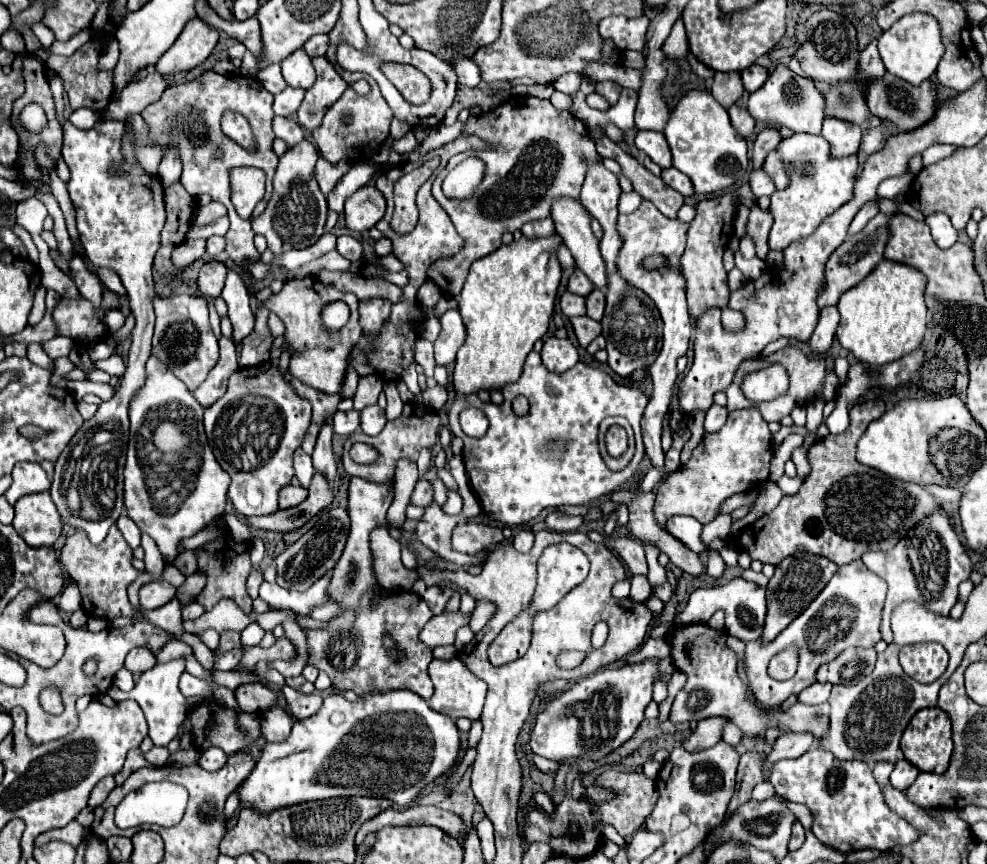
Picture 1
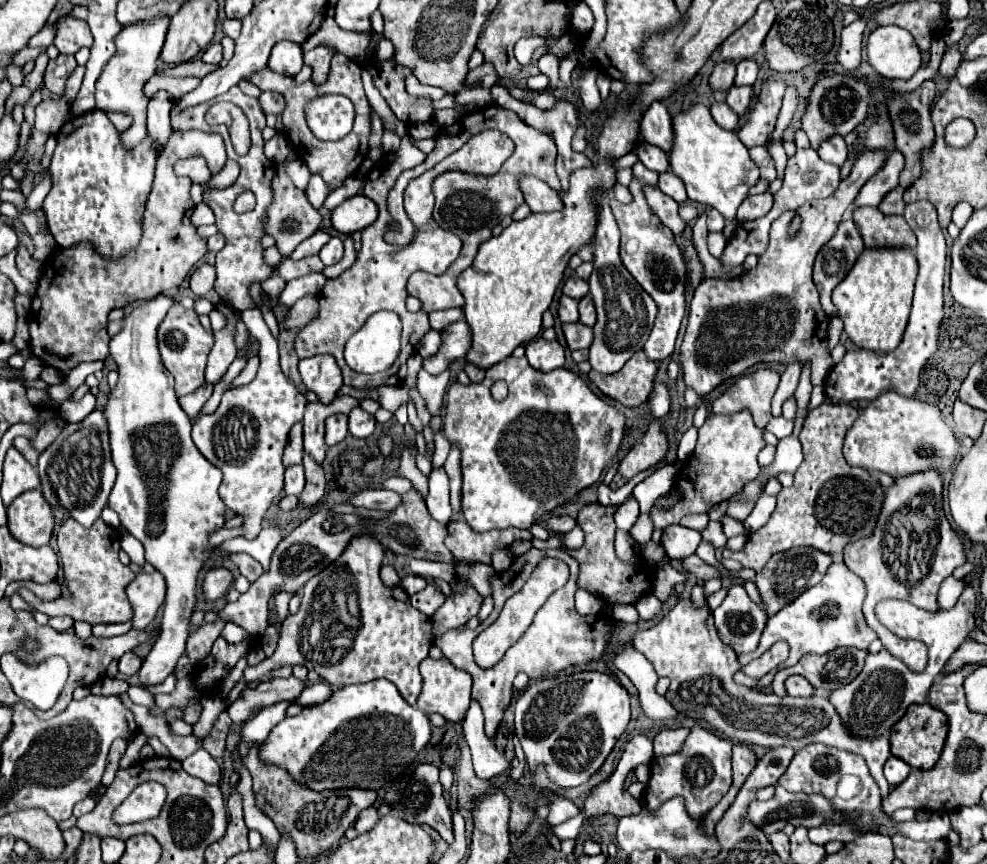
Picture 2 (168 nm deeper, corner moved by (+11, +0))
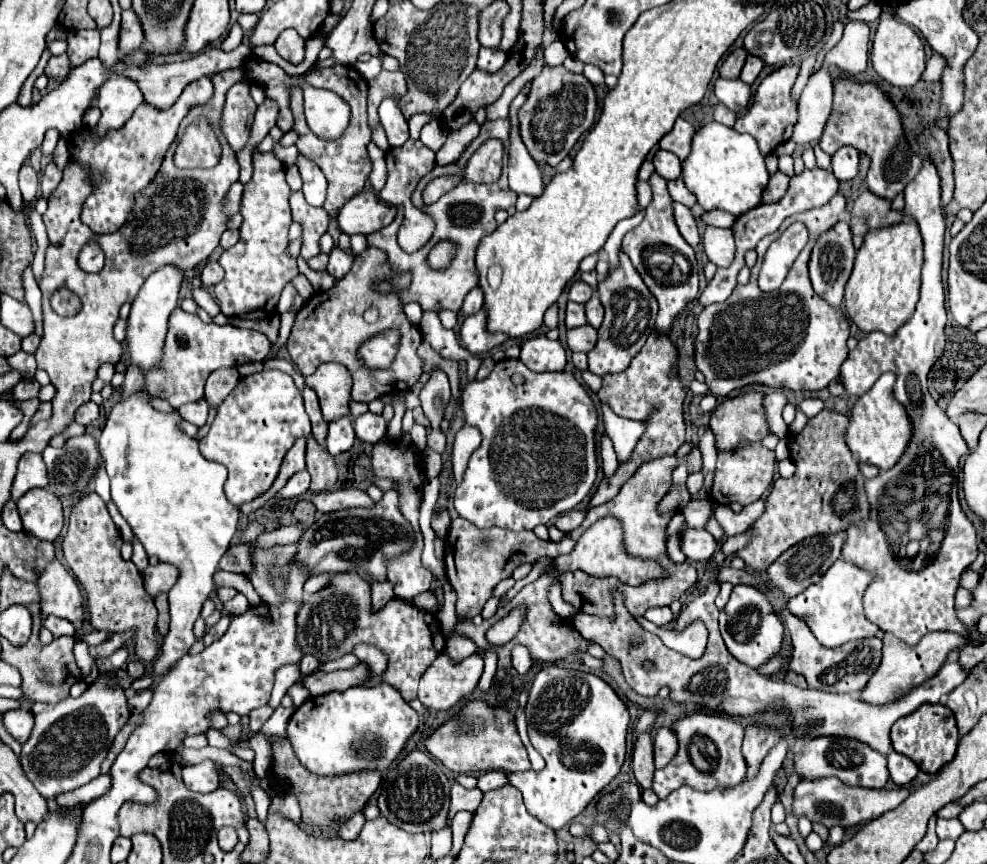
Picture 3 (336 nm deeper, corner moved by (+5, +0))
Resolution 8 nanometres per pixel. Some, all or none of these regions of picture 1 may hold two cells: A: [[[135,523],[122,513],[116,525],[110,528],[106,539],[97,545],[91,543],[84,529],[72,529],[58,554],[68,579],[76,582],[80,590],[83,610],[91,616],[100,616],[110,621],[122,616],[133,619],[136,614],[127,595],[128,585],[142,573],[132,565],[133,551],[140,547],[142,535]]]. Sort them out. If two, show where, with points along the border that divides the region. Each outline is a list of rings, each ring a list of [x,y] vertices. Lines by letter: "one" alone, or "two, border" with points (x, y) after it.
A: two, border (115, 525), (126, 543), (133, 550)

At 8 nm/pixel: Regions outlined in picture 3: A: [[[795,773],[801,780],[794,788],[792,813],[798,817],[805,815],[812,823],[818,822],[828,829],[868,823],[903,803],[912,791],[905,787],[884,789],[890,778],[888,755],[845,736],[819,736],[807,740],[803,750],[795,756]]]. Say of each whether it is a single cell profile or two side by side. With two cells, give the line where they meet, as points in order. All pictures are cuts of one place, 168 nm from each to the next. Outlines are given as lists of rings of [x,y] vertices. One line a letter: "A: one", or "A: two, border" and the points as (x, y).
A: two, border (801, 779), (814, 779), (830, 775), (850, 786), (883, 789)

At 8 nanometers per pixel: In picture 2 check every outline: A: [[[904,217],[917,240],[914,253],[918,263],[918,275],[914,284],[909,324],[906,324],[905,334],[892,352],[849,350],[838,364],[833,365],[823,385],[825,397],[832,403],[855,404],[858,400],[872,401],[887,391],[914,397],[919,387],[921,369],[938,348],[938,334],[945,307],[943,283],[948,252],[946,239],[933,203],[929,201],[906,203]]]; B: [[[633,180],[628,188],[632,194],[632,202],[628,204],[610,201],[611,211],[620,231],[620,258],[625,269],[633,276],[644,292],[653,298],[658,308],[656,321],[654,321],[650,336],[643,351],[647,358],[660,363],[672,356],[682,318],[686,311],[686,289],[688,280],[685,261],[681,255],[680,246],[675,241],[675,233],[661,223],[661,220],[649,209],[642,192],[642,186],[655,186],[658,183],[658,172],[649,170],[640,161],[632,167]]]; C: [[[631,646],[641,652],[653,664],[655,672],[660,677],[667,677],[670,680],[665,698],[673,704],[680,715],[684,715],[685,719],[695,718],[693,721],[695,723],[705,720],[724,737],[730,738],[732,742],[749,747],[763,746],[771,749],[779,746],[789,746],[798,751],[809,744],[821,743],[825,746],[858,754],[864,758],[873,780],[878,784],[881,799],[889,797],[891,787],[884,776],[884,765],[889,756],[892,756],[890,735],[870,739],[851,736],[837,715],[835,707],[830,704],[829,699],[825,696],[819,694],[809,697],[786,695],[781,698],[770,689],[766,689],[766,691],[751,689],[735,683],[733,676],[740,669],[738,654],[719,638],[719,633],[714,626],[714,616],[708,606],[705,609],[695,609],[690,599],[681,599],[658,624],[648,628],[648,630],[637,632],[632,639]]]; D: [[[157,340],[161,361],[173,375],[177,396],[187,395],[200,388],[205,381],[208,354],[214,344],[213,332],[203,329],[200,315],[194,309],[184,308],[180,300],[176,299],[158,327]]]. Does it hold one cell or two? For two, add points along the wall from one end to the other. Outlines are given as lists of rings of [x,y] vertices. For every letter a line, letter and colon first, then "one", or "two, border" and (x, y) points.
A: one
B: one
C: one
D: one

